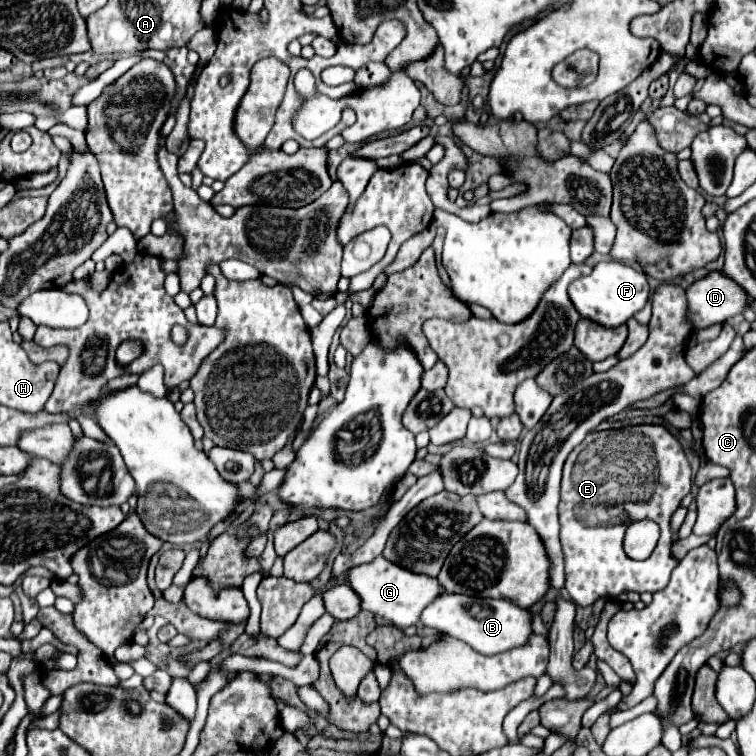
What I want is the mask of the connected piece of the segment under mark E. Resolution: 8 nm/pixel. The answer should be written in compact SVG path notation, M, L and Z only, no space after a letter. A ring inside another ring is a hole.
M634 425L624 429L590 431L586 439L574 447L564 463L562 499L560 499L560 543L566 567L566 591L576 605L592 605L596 599L616 599L620 593L656 593L670 581L676 559L670 553L672 529L670 517L680 507L684 495L692 489L692 471L688 457L666 425ZM650 519L660 525L660 539L654 553L646 561L630 561L624 553L624 533L630 523Z

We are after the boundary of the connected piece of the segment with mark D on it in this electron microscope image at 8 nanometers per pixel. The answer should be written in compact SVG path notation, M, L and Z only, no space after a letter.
M712 269L702 279L694 281L686 289L686 297L696 329L724 323L728 317L744 313L750 305L746 289L718 269Z

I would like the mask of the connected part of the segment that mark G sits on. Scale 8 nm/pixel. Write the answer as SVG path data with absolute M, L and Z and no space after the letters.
M376 557L372 563L364 563L350 569L348 583L362 597L362 609L382 617L386 623L392 623L400 629L416 625L420 621L424 607L430 605L434 597L444 593L438 579L422 573L412 573L410 569L400 567L384 557Z

